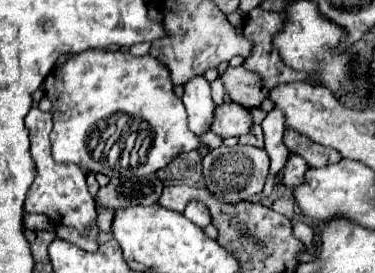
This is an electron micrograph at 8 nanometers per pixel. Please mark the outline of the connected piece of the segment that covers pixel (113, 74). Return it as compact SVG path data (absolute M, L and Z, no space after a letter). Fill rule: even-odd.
M88 48L68 56L68 60L54 68L44 82L46 98L52 102L54 128L50 134L52 158L56 162L72 162L80 168L102 172L102 162L90 150L90 132L96 122L112 114L128 114L144 122L140 144L140 174L154 174L170 164L180 152L200 146L199 138L186 126L186 112L182 100L172 90L172 78L164 62L146 56L132 56L130 52L108 52ZM160 86L160 88L156 88Z

